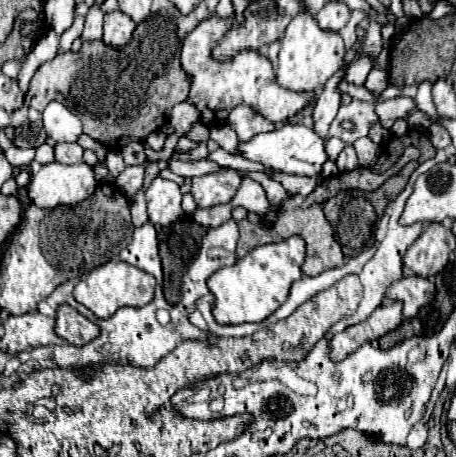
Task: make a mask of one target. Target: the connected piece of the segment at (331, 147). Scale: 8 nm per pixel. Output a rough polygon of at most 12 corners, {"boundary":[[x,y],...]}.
{"boundary":[[339,137],[325,141],[325,151],[333,161],[343,151],[345,143]]}

